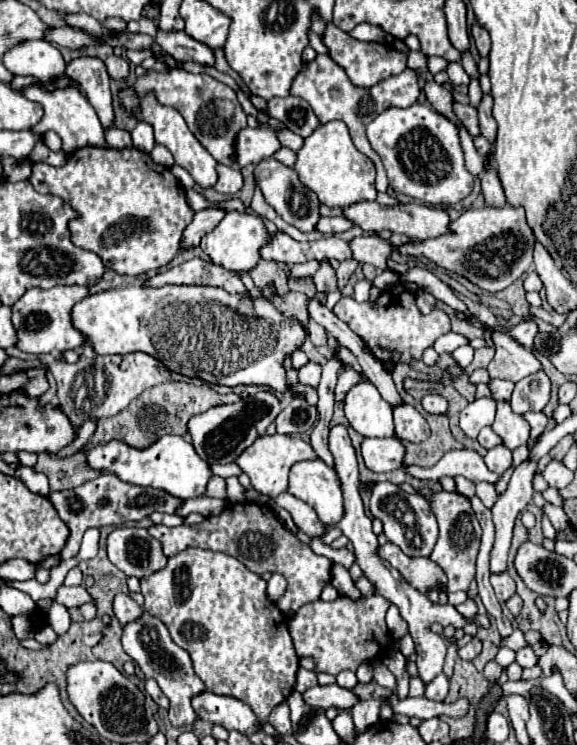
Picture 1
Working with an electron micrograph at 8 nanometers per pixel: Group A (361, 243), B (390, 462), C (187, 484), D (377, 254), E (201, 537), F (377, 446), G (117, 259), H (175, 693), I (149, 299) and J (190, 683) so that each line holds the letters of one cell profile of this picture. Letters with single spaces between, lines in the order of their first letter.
A D
B F
C
E
G
H J
I

